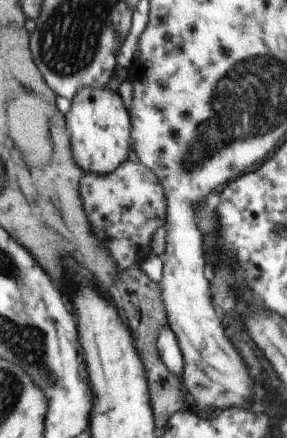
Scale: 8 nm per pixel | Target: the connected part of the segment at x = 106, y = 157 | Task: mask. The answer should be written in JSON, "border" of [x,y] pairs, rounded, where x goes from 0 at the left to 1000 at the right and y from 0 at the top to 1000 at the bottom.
{"border":[[[286,199],[226,260],[258,370],[293,393],[376,397],[446,358],[456,340],[456,269],[418,212],[362,201]]]}

